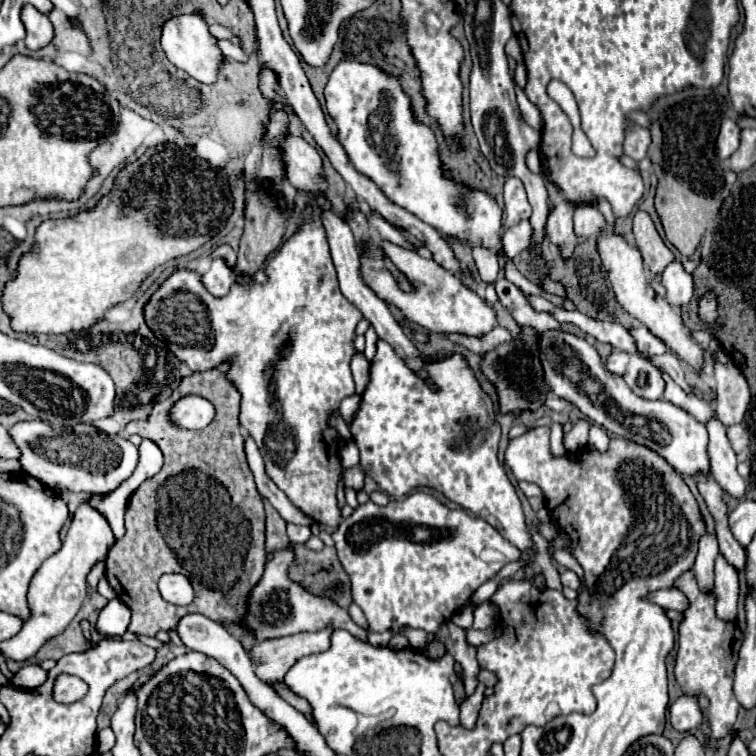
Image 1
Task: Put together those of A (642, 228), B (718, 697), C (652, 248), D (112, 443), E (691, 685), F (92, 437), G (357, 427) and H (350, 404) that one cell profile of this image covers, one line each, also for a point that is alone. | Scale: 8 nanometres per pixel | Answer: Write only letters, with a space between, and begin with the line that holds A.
A C
B E
D F
G
H

